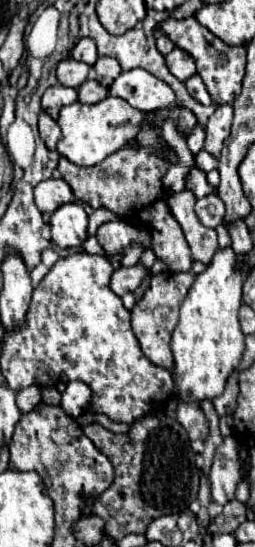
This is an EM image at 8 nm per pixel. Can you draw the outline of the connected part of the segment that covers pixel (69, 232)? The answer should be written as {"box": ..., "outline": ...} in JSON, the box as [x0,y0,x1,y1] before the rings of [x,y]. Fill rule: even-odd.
{"box":[51,202,87,248],"outline":[[[69,202],[51,214],[51,242],[59,248],[79,248],[87,238],[87,212]]]}

